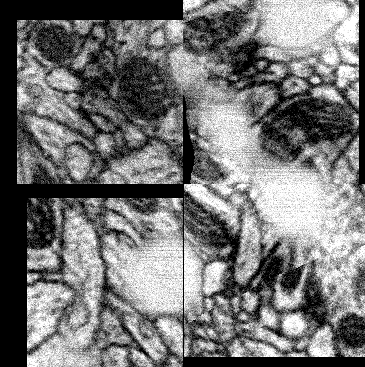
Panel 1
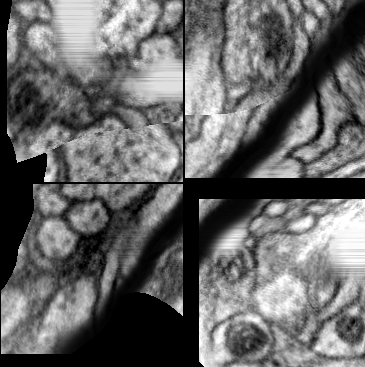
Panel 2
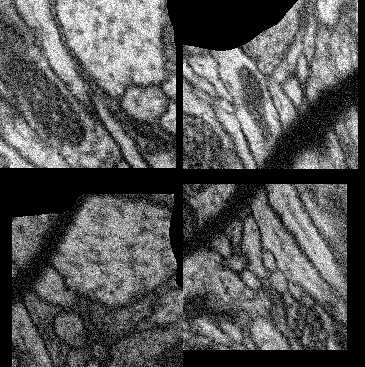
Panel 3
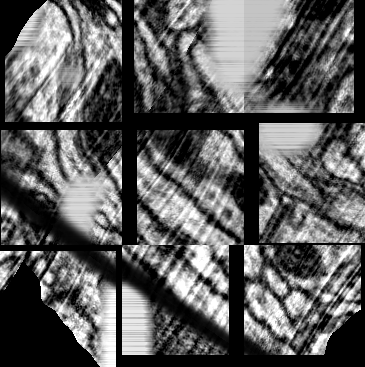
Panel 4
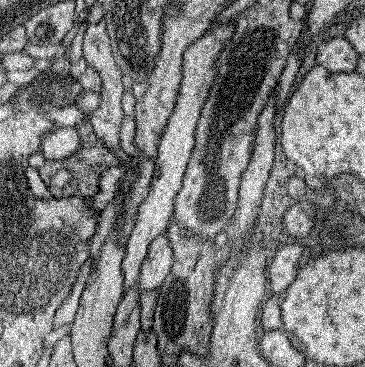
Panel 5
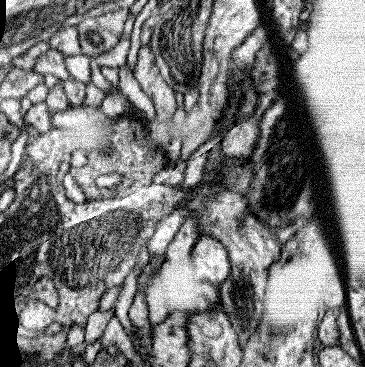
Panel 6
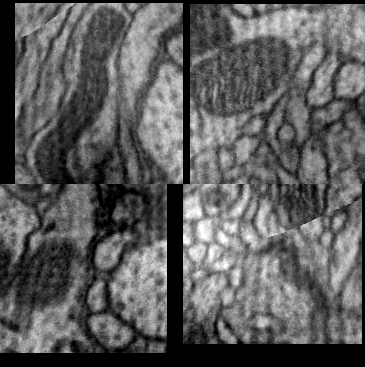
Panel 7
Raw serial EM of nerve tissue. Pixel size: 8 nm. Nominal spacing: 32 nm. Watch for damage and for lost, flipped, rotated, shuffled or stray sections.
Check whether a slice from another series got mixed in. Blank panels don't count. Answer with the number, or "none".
1

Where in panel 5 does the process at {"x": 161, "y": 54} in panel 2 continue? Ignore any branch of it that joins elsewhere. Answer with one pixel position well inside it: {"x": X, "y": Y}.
{"x": 289, "y": 259}

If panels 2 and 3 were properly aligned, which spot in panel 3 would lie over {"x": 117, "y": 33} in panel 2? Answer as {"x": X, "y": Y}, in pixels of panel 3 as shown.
{"x": 86, "y": 276}

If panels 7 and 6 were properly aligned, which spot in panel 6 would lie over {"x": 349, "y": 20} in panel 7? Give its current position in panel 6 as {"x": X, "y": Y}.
{"x": 208, "y": 198}

